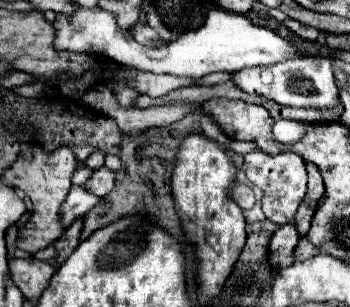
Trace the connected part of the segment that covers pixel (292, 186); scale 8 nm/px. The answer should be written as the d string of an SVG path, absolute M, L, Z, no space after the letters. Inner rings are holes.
M253 150L253 152L245 154L243 170L245 170L247 180L263 190L263 198L261 198L263 214L275 224L293 222L293 216L295 216L299 204L303 202L305 192L307 192L305 160L301 156L297 156L295 152L279 152L279 154L271 156L261 150Z

